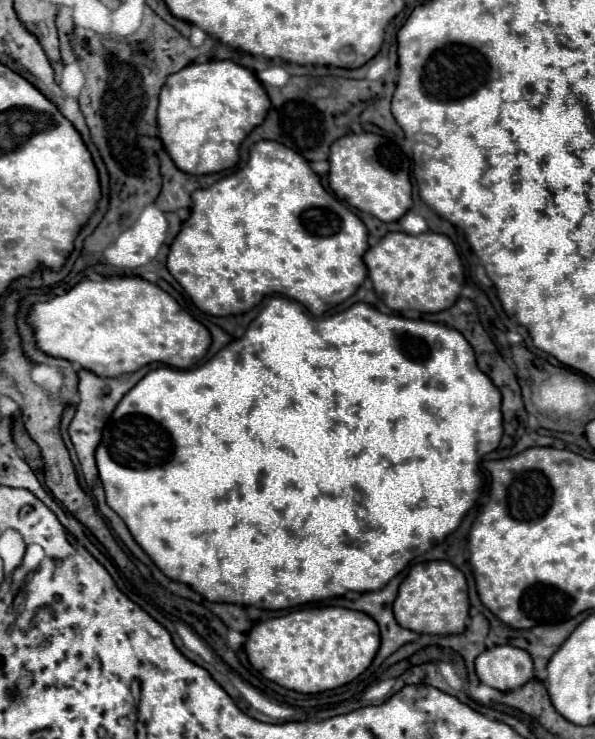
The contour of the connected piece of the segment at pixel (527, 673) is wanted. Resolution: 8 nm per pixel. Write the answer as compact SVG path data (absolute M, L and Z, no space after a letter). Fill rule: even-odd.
M498 645L476 659L476 673L486 685L498 691L512 691L534 679L534 661L524 649Z

